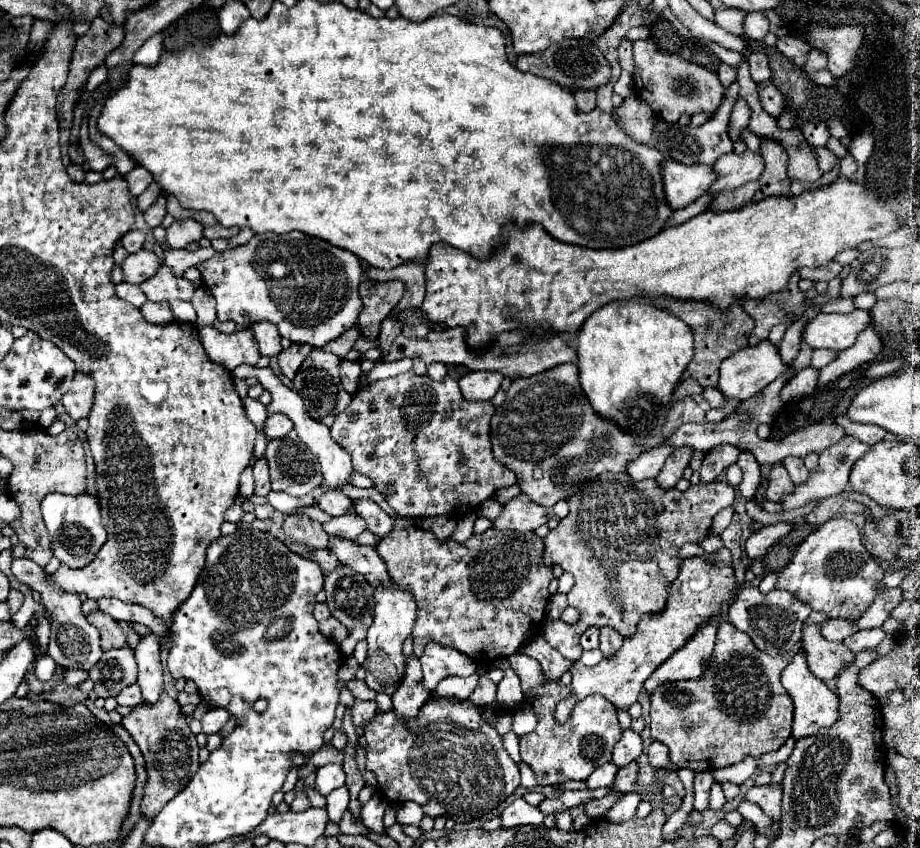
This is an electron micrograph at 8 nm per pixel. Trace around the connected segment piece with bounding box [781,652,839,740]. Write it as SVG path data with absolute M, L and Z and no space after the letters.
M805 652L797 654L793 658L793 662L783 670L781 682L787 688L787 692L791 694L793 704L795 704L795 718L793 718L793 732L791 732L793 740L811 736L811 732L817 732L819 728L825 728L829 724L835 724L835 720L839 720L839 698L819 678L815 678L809 672Z

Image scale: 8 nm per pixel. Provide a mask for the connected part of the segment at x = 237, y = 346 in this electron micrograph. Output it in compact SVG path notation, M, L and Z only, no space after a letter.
M205 326L199 330L199 340L207 356L227 370L233 370L239 364L253 366L261 358L259 346L255 344L255 336L249 328L233 334L223 334L213 326Z

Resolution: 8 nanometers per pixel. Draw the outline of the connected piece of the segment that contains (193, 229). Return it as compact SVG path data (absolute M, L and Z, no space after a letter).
M179 220L167 228L167 242L175 250L183 250L191 242L199 242L203 238L203 228L195 220Z

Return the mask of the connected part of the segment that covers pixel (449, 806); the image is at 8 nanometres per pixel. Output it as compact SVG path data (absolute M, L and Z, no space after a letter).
M429 700L415 718L403 722L395 716L395 712L381 712L365 726L367 754L369 754L369 770L379 780L381 794L391 802L417 802L425 816L437 818L447 816L457 824L465 824L477 818L487 816L501 802L505 802L521 784L519 768L509 758L503 748L503 740L497 730L487 724L477 706L469 700Z

